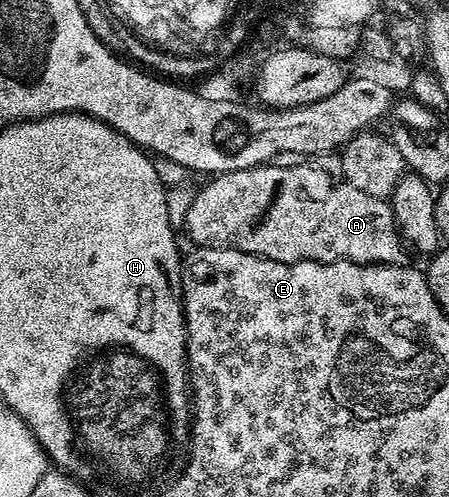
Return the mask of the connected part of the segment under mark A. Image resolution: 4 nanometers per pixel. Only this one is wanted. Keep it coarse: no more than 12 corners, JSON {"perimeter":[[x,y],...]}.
{"perimeter":[[314,163],[220,173],[195,246],[401,265],[389,200]]}

